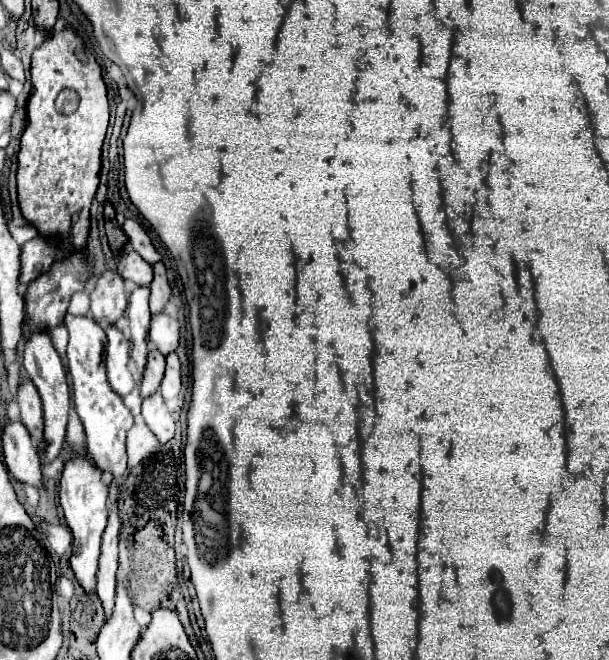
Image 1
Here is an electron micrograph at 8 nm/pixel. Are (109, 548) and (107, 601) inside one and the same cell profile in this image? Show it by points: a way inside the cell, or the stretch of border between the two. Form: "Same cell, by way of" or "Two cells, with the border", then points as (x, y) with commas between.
Same cell, by way of (106, 575)

